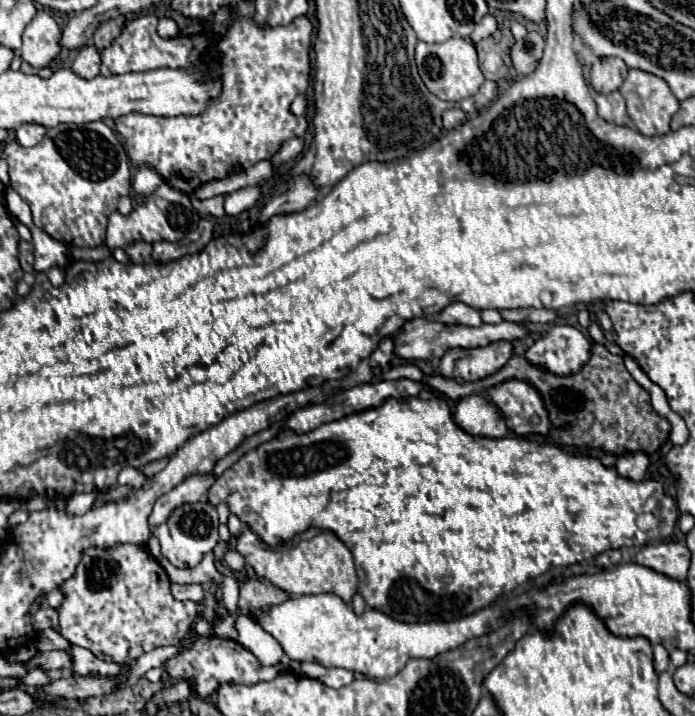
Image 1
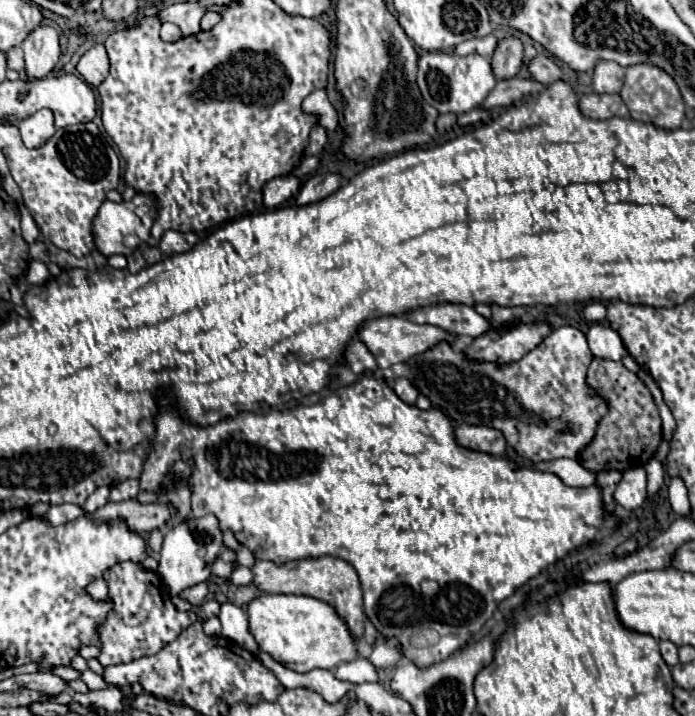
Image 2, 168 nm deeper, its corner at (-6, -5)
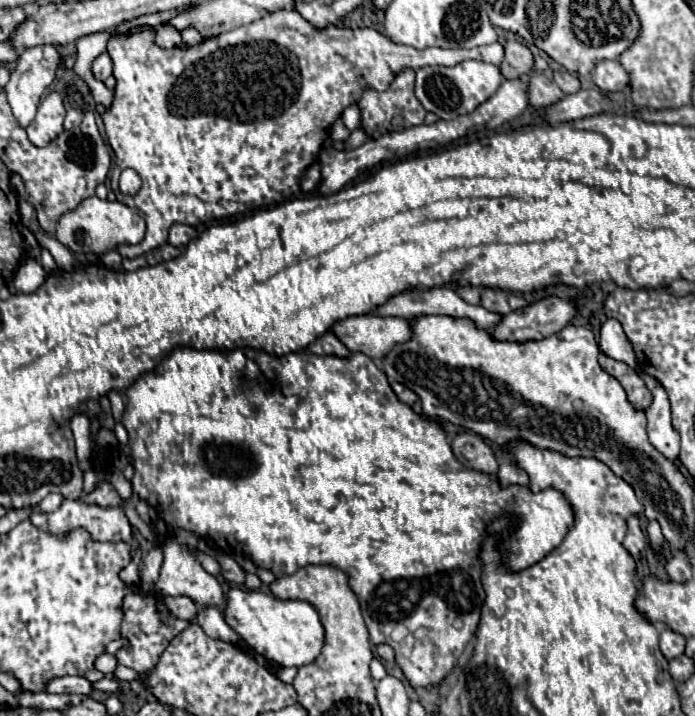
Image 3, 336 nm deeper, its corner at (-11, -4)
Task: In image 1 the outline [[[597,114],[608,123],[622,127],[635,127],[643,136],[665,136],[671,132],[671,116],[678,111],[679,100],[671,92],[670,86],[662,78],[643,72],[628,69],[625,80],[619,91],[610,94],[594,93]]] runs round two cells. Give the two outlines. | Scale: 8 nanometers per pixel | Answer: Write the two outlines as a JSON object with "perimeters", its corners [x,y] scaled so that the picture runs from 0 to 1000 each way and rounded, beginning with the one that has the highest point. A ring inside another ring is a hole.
{"perimeters":[[[[904,96],[899,112],[892,120],[892,131],[898,135],[908,175],[925,190],[957,190],[965,184],[965,162],[976,155],[977,140],[965,128],[964,120],[953,109],[925,101],[925,98]]],[[[892,127],[878,131],[855,130],[859,159],[875,172],[886,176],[908,177],[908,165],[902,156],[901,142]]]]}

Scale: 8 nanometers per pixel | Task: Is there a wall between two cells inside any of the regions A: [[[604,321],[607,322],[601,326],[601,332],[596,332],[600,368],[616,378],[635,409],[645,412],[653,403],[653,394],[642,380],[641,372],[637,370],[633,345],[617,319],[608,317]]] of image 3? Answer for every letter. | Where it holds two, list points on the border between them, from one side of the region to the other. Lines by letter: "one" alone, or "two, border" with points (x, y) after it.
A: two, border (600, 353), (604, 353), (619, 361), (624, 361), (636, 369)

